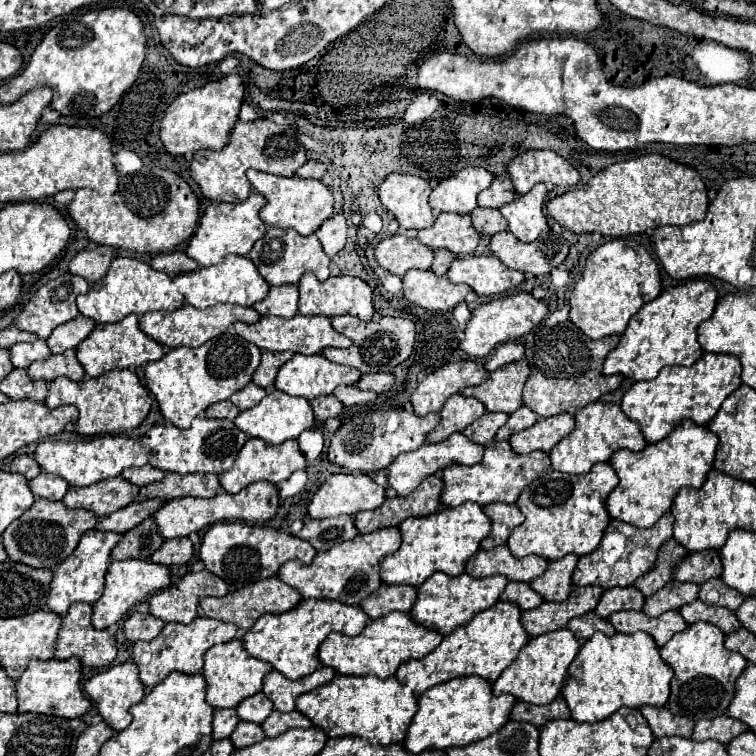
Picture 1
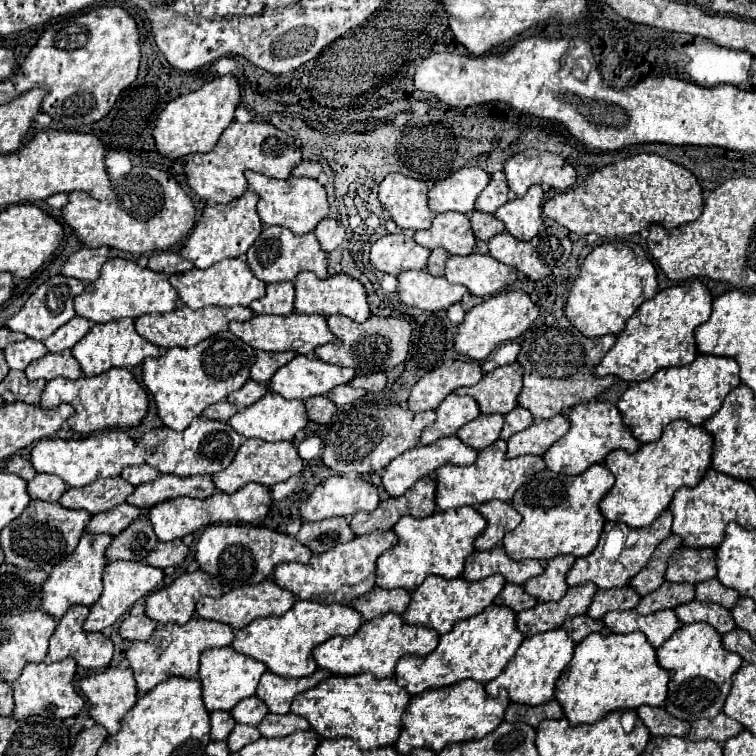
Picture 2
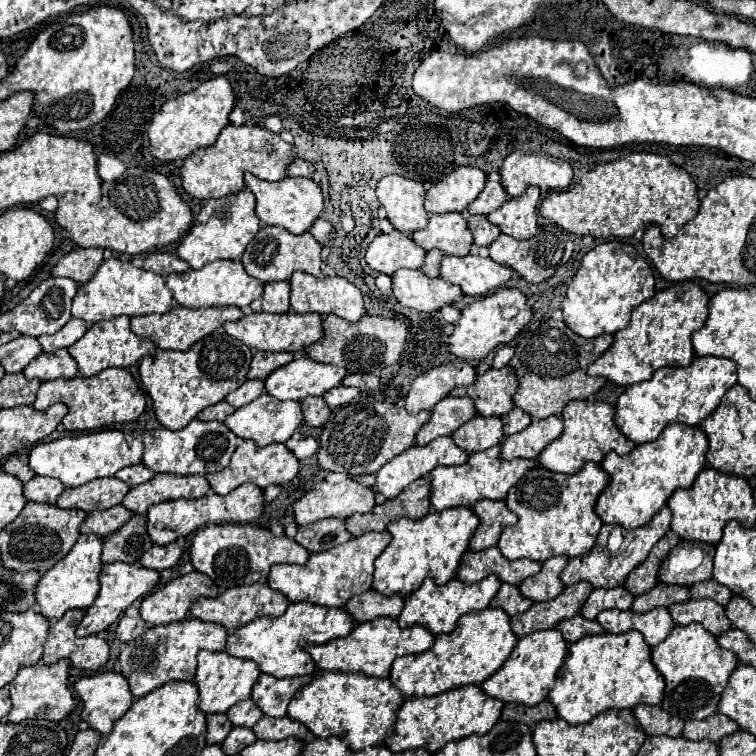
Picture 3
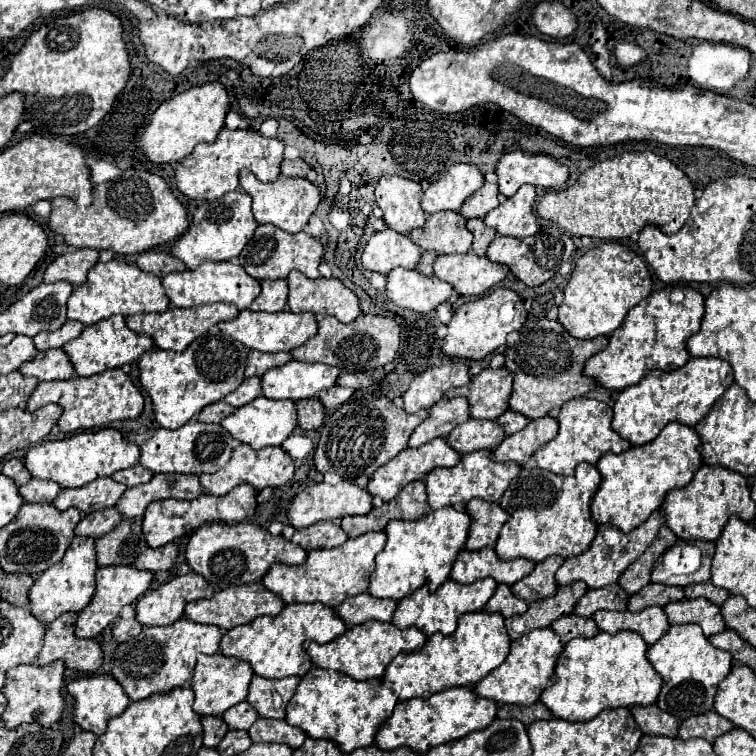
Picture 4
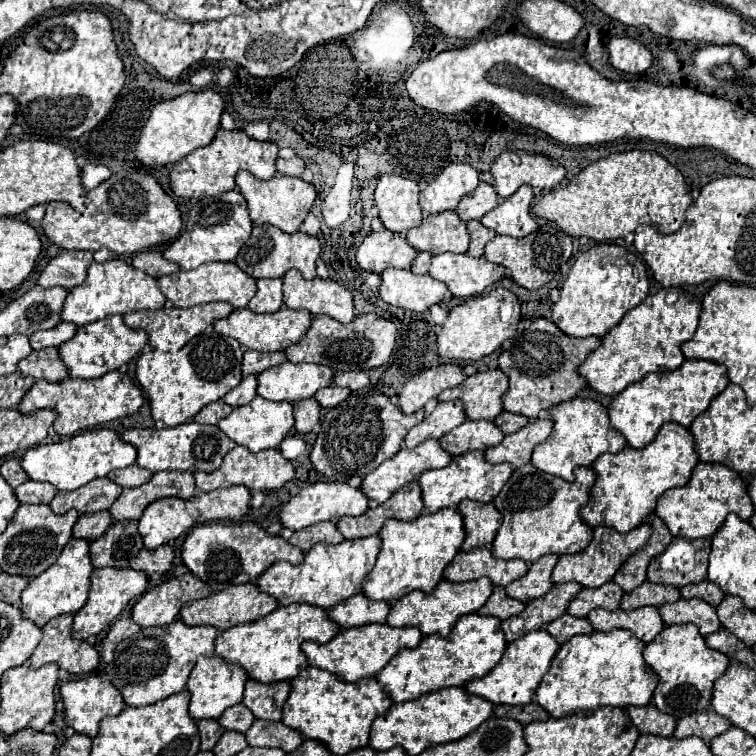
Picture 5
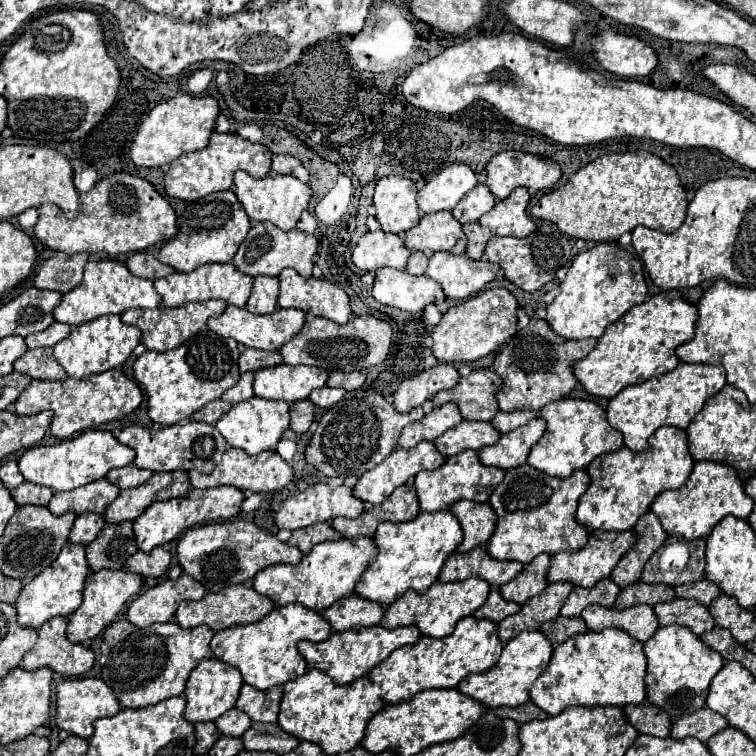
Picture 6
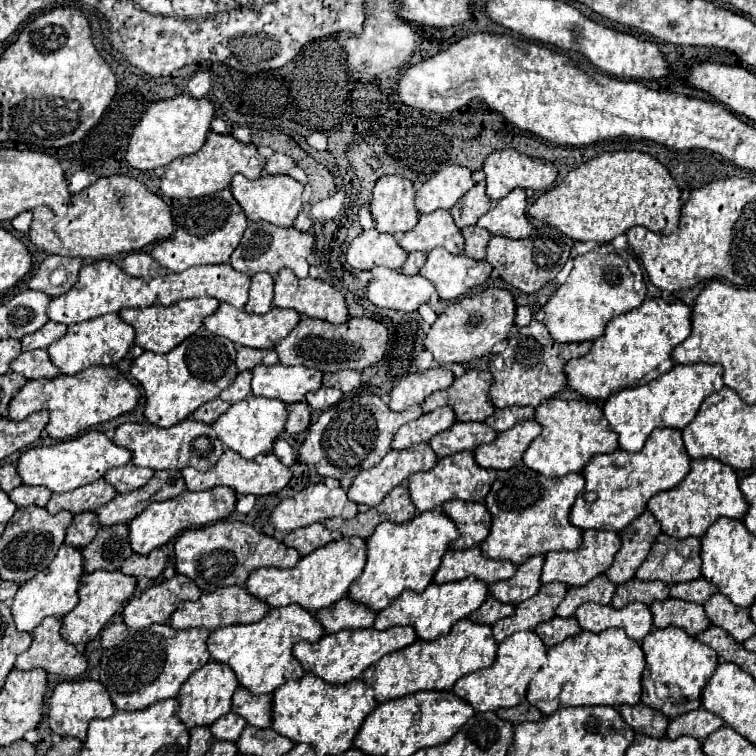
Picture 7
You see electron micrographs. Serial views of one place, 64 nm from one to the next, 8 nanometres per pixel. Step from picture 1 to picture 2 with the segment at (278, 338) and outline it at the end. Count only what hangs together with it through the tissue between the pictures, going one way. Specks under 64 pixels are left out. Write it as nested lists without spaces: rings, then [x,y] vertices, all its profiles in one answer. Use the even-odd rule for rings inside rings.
[[[290,314],[290,316],[254,316],[248,322],[230,322],[230,330],[242,338],[246,344],[250,344],[256,350],[266,350],[266,352],[286,352],[286,350],[294,350],[296,354],[312,354],[318,346],[324,346],[328,342],[336,342],[340,344],[340,340],[336,340],[336,336],[332,336],[326,318],[320,314],[310,314],[310,316],[302,316],[302,314]]]

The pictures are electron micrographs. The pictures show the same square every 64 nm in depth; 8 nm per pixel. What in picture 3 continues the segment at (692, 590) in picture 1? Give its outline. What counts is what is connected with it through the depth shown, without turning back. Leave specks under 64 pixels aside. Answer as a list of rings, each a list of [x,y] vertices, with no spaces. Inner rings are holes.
[[[658,582],[652,588],[652,592],[636,596],[632,610],[636,614],[644,614],[644,612],[658,608],[658,606],[670,608],[672,604],[680,604],[680,602],[688,602],[688,600],[690,600],[690,588],[688,586],[668,586],[664,582]]]

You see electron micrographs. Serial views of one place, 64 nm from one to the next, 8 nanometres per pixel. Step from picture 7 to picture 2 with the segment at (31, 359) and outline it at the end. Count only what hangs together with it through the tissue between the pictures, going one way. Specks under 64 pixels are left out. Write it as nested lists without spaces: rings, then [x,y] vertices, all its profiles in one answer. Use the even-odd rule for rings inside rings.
[[[64,350],[64,352],[58,352],[58,354],[48,352],[44,358],[32,362],[28,366],[26,374],[28,374],[28,380],[38,380],[38,378],[54,380],[58,376],[78,380],[82,376],[82,368],[76,362],[76,358],[72,356],[72,352]]]

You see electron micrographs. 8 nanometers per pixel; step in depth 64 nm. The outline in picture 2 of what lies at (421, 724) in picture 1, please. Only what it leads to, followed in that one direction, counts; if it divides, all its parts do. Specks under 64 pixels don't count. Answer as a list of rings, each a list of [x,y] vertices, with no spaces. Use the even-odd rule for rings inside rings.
[[[460,680],[456,684],[450,684],[448,688],[422,692],[420,696],[412,698],[408,712],[404,714],[404,730],[394,746],[400,754],[408,754],[416,748],[440,752],[448,744],[460,744],[476,738],[480,740],[500,726],[508,704],[508,696],[492,698],[490,694],[486,694],[484,684],[476,680]]]

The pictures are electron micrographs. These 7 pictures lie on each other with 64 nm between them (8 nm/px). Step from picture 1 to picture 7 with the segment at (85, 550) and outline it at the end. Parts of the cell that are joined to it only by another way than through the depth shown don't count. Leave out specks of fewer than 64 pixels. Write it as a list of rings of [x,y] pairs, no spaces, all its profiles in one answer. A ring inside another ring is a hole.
[[[64,544],[56,558],[50,562],[50,566],[44,572],[38,572],[32,580],[24,582],[20,590],[14,596],[12,604],[12,616],[16,622],[16,628],[24,632],[32,632],[46,616],[58,616],[62,618],[66,612],[70,612],[76,606],[78,600],[78,586],[80,578],[84,574],[84,556],[78,548],[72,548]]]

